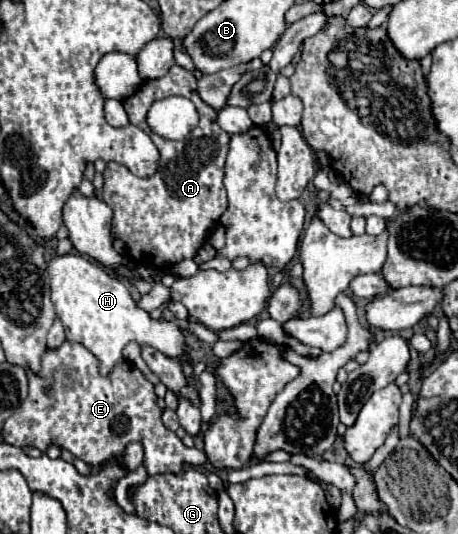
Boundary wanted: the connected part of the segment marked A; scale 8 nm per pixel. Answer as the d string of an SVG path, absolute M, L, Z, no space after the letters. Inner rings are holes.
M174 65L164 77L158 79L144 79L142 85L138 87L138 91L134 95L130 95L128 99L124 99L124 107L130 115L130 123L140 127L142 131L146 131L150 135L150 139L154 141L154 145L160 151L160 169L152 175L152 177L136 177L132 175L124 165L120 163L108 163L104 175L104 191L102 191L102 199L110 205L110 209L114 211L114 219L112 219L112 231L116 235L120 235L126 241L128 253L132 255L132 259L140 265L146 267L170 267L182 259L192 259L200 247L210 239L212 231L218 227L220 217L224 215L226 207L228 207L228 199L226 199L226 189L222 185L224 179L224 159L228 153L228 143L230 143L230 135L224 133L224 129L218 125L216 117L218 111L212 109L210 105L206 105L198 93L196 93L196 79L192 73L184 71L182 67ZM170 95L180 95L190 99L198 113L200 113L200 123L196 129L190 131L190 135L184 141L168 141L164 137L158 137L156 133L152 133L152 129L146 125L146 111L148 105L160 97L170 97Z

